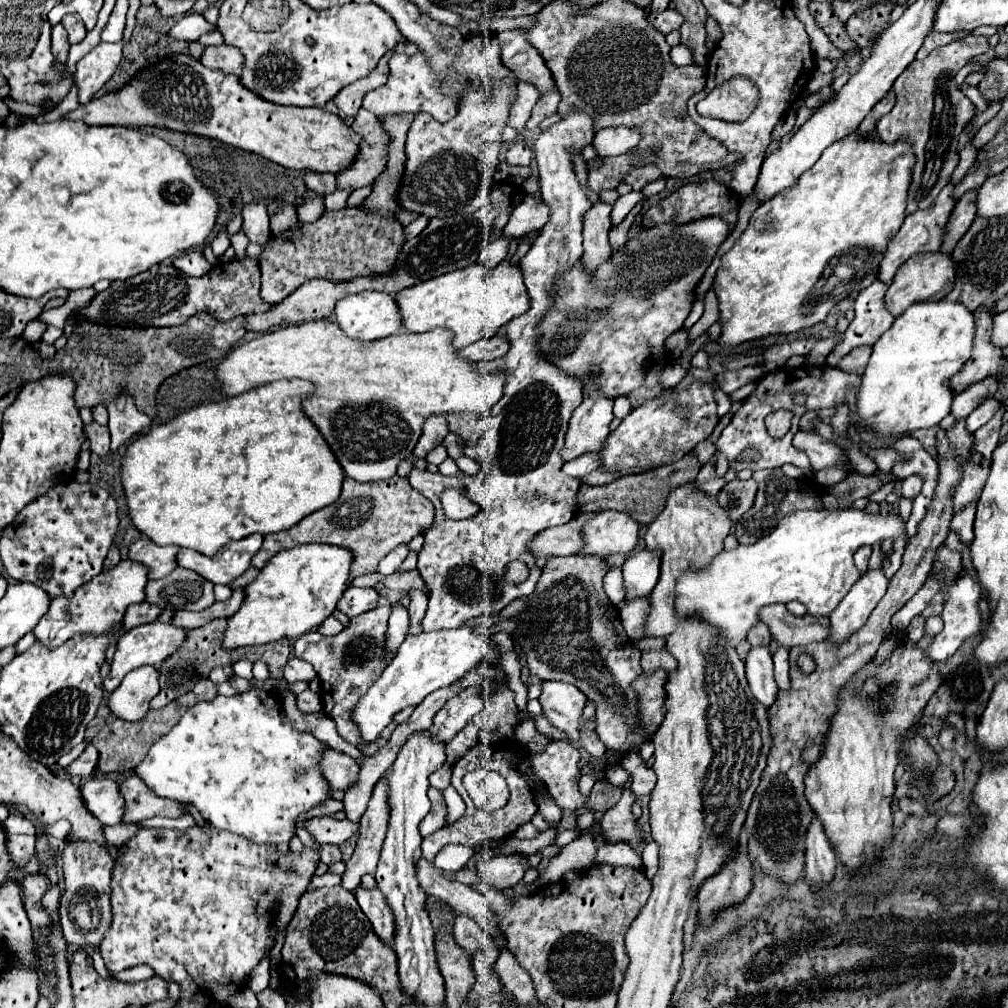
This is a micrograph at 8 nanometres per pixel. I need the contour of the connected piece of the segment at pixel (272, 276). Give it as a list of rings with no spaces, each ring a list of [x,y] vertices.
[[[362,206],[324,210],[316,222],[296,222],[294,228],[272,234],[270,240],[262,244],[258,256],[262,274],[260,296],[268,304],[278,304],[306,280],[322,278],[330,282],[348,282],[360,276],[374,278],[392,274],[404,242],[404,226],[394,216],[366,212]]]

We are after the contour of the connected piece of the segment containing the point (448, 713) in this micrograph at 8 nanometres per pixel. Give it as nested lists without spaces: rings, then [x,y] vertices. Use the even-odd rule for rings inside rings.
[[[462,690],[436,712],[428,732],[436,742],[450,742],[466,726],[466,722],[482,710],[482,704],[484,698],[480,698],[480,690]]]

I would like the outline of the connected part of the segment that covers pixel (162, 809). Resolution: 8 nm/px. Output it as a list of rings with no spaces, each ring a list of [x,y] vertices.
[[[124,776],[120,782],[120,794],[124,796],[126,808],[124,808],[124,816],[122,822],[140,822],[152,816],[168,816],[168,818],[176,818],[186,814],[182,810],[182,806],[178,802],[172,802],[168,798],[156,798],[156,794],[152,794],[144,782],[140,782],[140,778],[132,776]]]

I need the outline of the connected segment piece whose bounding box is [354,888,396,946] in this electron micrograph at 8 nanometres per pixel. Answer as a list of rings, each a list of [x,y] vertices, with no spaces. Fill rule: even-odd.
[[[356,888],[354,890],[356,900],[362,908],[362,912],[366,914],[366,918],[372,922],[374,934],[388,946],[392,946],[394,942],[394,934],[396,934],[396,924],[394,924],[394,916],[392,910],[384,898],[384,894],[378,888],[372,890],[364,890],[364,888]]]

